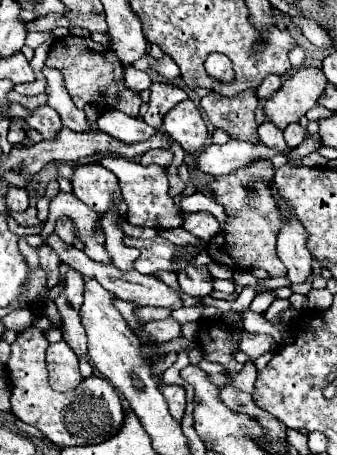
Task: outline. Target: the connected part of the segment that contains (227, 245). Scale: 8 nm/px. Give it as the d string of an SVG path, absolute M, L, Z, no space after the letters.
M256 161L250 167L236 171L232 175L208 179L206 187L216 195L216 203L224 205L228 215L228 227L222 231L224 235L216 235L208 243L208 253L214 261L240 269L262 267L269 277L287 275L287 270L284 270L282 261L276 255L276 235L280 231L280 219L278 207L268 191L272 173L274 169L270 161Z

